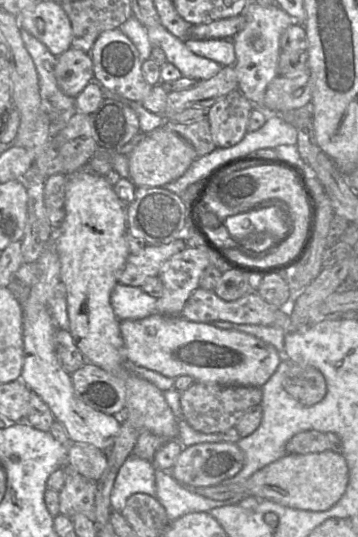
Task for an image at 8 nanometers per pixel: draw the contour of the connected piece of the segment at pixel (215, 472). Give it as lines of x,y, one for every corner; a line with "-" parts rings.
205,442
184,447
171,475
185,487
220,485
244,466
244,453
236,443

